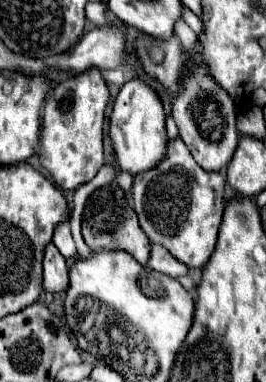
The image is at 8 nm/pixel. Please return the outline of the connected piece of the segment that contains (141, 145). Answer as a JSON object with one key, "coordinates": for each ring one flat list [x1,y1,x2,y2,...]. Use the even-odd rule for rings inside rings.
{"coordinates":[[141,79,127,81,113,99,113,111,109,115,109,139,119,171,127,171,133,177,153,169,163,155,167,155,167,131,165,131,165,113,159,101,159,95,149,89]]}

